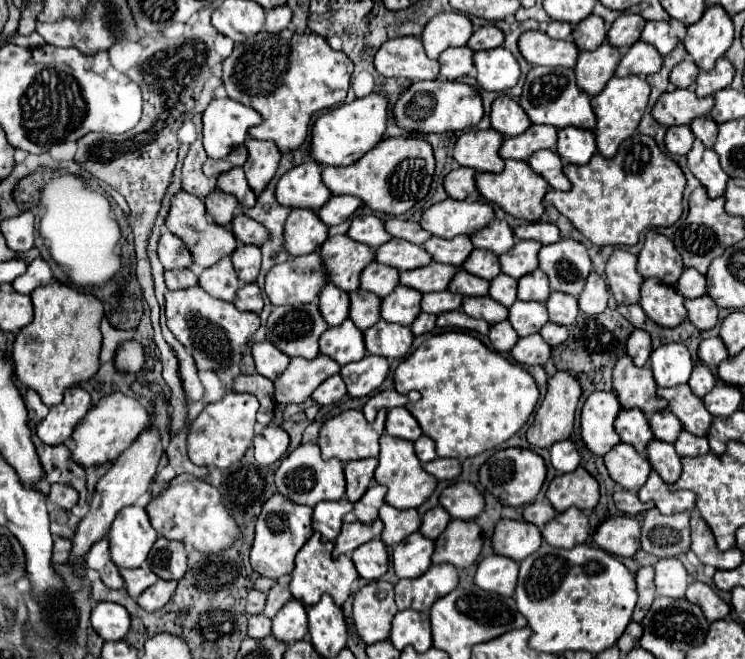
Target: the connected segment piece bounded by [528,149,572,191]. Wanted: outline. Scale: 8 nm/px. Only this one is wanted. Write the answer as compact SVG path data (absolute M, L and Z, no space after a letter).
M550 149L538 151L528 159L528 163L538 175L542 175L550 183L550 187L560 189L560 191L570 191L572 185L562 171L564 163L562 163L562 159L558 159L556 151L550 151Z

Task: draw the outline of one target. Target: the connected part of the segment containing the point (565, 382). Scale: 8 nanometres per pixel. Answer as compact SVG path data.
M556 373L548 379L548 393L526 433L532 447L550 447L570 437L580 393L580 383L572 375Z

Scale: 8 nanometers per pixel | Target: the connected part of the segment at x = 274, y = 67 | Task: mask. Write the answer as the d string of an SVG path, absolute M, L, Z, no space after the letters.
M284 29L278 35L260 31L254 37L250 37L246 43L236 45L232 55L228 59L224 59L222 71L224 71L222 81L224 81L228 97L242 105L250 105L252 109L256 109L262 115L262 123L258 127L252 127L248 131L248 135L252 139L272 139L278 145L278 149L282 153L286 153L286 151L298 149L304 143L304 139L308 135L310 117L314 113L318 113L320 109L334 107L346 99L354 63L342 51L334 51L326 43L326 39L320 35L314 35L314 33L298 35L298 33L292 33L290 29Z

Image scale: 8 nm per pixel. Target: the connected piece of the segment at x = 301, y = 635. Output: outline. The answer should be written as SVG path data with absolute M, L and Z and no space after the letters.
M290 599L272 619L272 633L284 643L294 643L308 637L306 607L298 599Z

